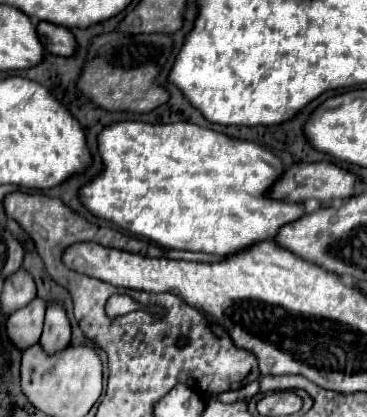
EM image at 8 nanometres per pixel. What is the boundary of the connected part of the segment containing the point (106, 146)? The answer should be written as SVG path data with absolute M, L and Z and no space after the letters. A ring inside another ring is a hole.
M117 121L117 123L111 123L107 127L103 127L103 131L97 135L97 147L99 147L99 155L101 155L101 161L103 161L103 169L93 177L89 179L85 185L79 187L77 191L77 197L81 201L81 205L93 213L95 217L101 217L101 219L107 219L111 223L115 223L117 227L133 233L133 235L139 235L139 237L145 237L165 249L177 249L177 251L203 251L203 253L211 253L211 255L229 255L229 253L235 253L255 241L261 241L261 239L273 239L275 233L279 231L281 225L285 223L291 223L295 219L299 219L303 213L305 213L305 207L303 205L295 205L295 203L283 203L283 201L267 201L263 197L265 189L271 185L273 179L277 179L277 175L281 173L283 169L283 163L267 149L251 143L251 141L241 141L241 139L233 139L225 133L217 133L217 131L211 131L211 129L203 129L195 123L185 123L185 121L179 121L179 123L167 123L167 125L151 125L151 123L143 123L143 121Z

